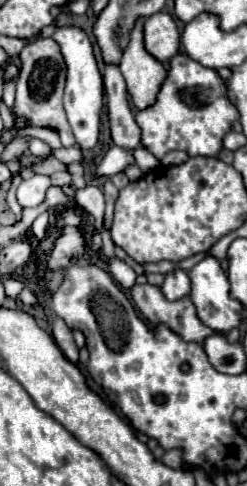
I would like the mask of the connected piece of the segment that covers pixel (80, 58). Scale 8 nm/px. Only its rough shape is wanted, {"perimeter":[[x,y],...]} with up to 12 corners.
{"perimeter":[[57,28],[67,62],[65,112],[81,150],[95,148],[103,78],[79,28]]}

